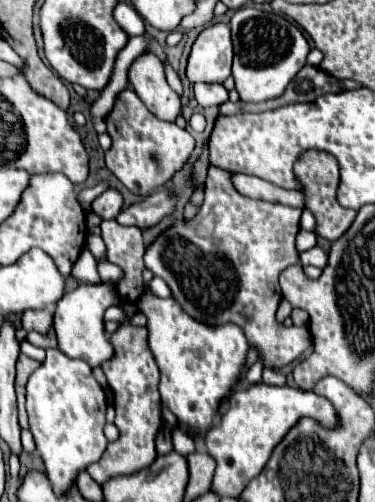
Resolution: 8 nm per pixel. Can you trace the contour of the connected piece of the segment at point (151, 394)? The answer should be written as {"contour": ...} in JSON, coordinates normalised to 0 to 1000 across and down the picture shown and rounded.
{"contour":[[[349,643],[323,647],[301,667],[296,667],[296,683],[307,691],[307,711],[280,719],[269,727],[301,783],[307,783],[307,847],[317,851],[317,875],[291,882],[269,918],[237,926],[232,942],[264,962],[285,962],[296,950],[317,950],[317,946],[355,946],[365,942],[365,934],[387,934],[408,922],[408,914],[419,910],[413,902],[413,867],[429,851],[429,827],[424,827],[424,735],[413,723],[413,711],[397,695],[392,683],[392,651],[365,651]]]}

